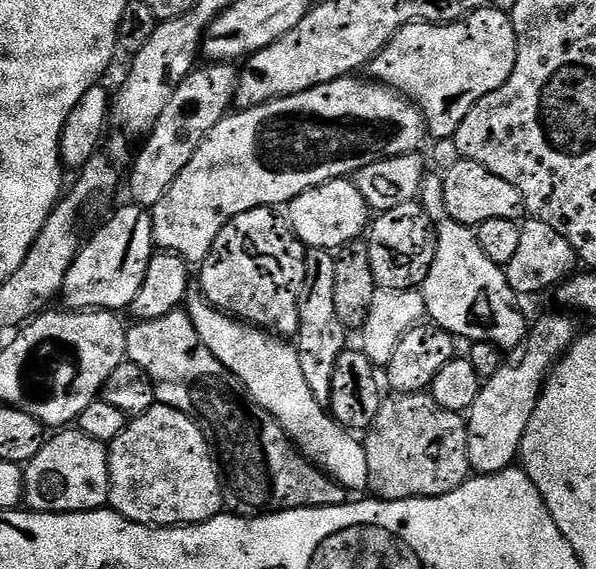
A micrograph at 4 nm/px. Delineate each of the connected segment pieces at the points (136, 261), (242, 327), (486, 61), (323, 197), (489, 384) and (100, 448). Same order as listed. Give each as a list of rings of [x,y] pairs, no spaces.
[[[131,202],[125,203],[125,208],[120,208],[92,237],[85,239],[80,246],[80,253],[74,258],[74,262],[70,266],[70,270],[66,274],[64,279],[64,291],[62,293],[62,300],[65,300],[67,307],[72,310],[107,310],[109,312],[119,313],[120,308],[124,310],[131,309],[132,303],[134,302],[134,294],[138,294],[139,288],[142,287],[142,278],[146,278],[146,270],[150,266],[154,255],[154,245],[152,243],[152,213],[151,211],[142,209]]]
[[[199,290],[189,291],[186,311],[194,330],[198,330],[198,338],[202,338],[202,346],[206,346],[206,350],[210,350],[210,354],[214,354],[214,358],[218,358],[218,362],[222,362],[222,366],[226,366],[226,370],[230,370],[230,374],[239,378],[240,384],[253,404],[264,408],[284,427],[285,434],[292,439],[292,443],[299,448],[302,455],[312,461],[321,472],[325,472],[336,483],[344,487],[345,493],[363,493],[360,491],[368,488],[368,479],[370,478],[364,445],[359,439],[355,440],[352,437],[355,435],[349,429],[341,426],[333,418],[329,409],[318,402],[318,398],[314,398],[314,390],[310,390],[309,384],[306,383],[306,377],[302,374],[299,351],[293,345],[291,348],[288,345],[291,343],[287,339],[265,332],[263,328],[258,328],[255,324],[245,324],[243,320],[237,320],[227,312],[220,311]]]
[[[495,6],[470,13],[465,20],[453,24],[407,24],[390,38],[386,47],[366,65],[366,72],[377,84],[391,88],[393,92],[411,100],[424,115],[424,126],[429,137],[451,141],[462,118],[474,110],[474,106],[486,94],[494,94],[510,78],[516,65],[516,35],[511,15]]]
[[[345,178],[331,180],[298,194],[298,198],[286,206],[286,219],[296,237],[304,243],[305,249],[338,250],[351,240],[361,239],[365,235],[370,224],[370,209],[358,186],[351,179]]]
[[[560,315],[564,316],[544,316],[537,324],[535,321],[529,327],[526,347],[519,353],[520,360],[513,364],[512,361],[505,362],[498,374],[487,377],[481,383],[478,398],[474,398],[474,406],[466,414],[468,457],[473,473],[493,476],[495,472],[513,467],[519,457],[520,443],[526,434],[526,426],[530,426],[530,418],[540,400],[544,381],[578,335],[575,322],[568,317],[571,315]]]
[[[72,426],[45,439],[42,450],[23,465],[23,503],[33,512],[94,512],[108,504],[108,445]]]

